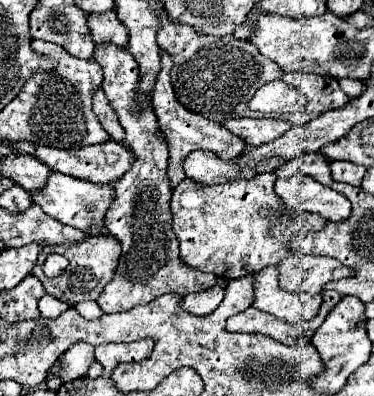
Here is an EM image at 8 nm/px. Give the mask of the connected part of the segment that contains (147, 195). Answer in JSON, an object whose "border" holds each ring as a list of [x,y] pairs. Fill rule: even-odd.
{"border":[[[100,44],[94,50],[94,60],[102,66],[104,82],[102,88],[120,116],[120,124],[126,130],[126,148],[134,152],[134,164],[122,180],[114,182],[114,202],[106,212],[106,226],[114,238],[122,244],[122,258],[114,280],[104,288],[98,298],[98,306],[106,312],[126,312],[140,304],[148,304],[162,294],[192,294],[208,290],[216,284],[216,276],[188,268],[178,254],[178,238],[172,230],[170,212],[170,178],[166,176],[168,148],[160,138],[154,110],[150,106],[136,104],[136,88],[140,82],[140,72],[134,56],[116,44]]]}

